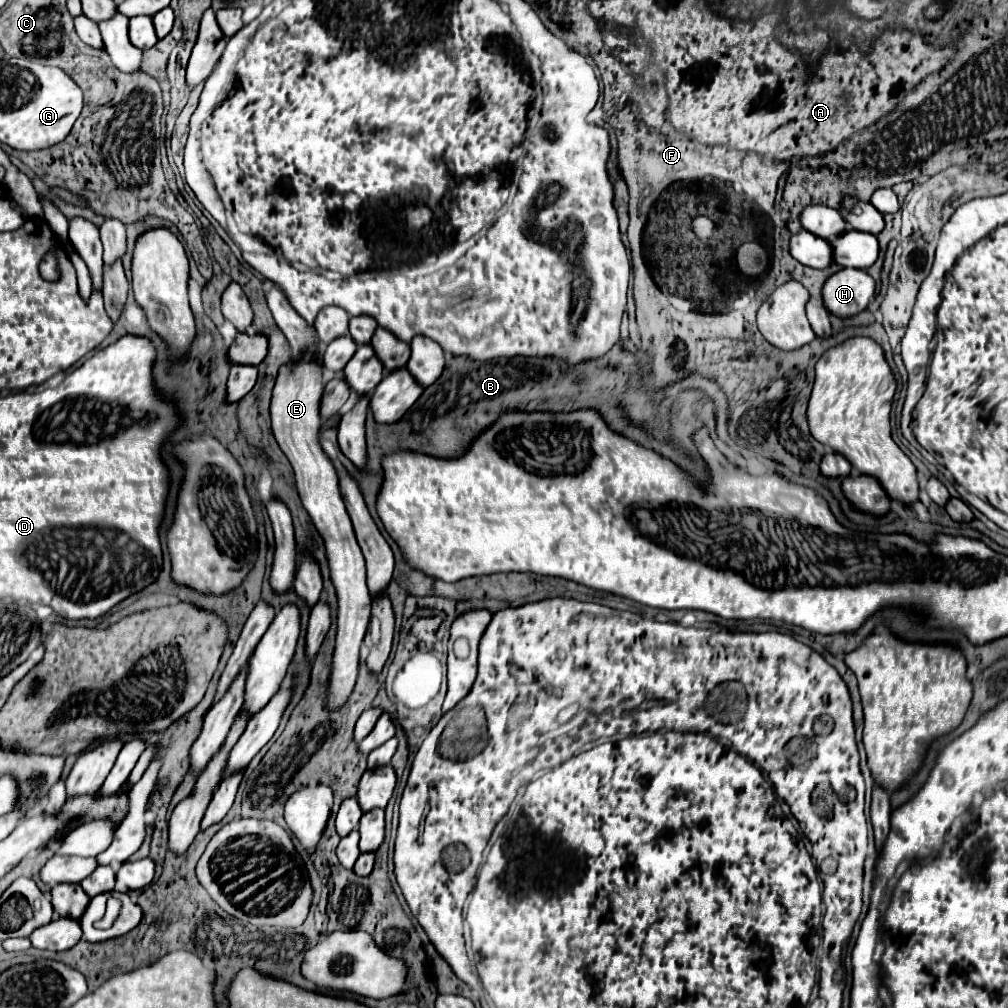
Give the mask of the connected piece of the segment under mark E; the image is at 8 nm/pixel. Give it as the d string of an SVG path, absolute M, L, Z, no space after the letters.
M286 365L282 369L282 377L278 377L272 397L272 431L274 437L284 451L284 455L290 459L294 473L296 473L296 485L302 499L304 509L310 513L318 533L324 539L328 563L332 581L336 585L338 593L338 635L336 635L336 651L334 651L334 667L330 675L330 689L328 689L328 703L326 707L330 711L340 709L342 703L346 703L348 695L354 689L356 675L358 675L358 657L360 657L360 645L366 635L368 619L370 619L370 593L366 587L366 567L364 557L360 551L360 545L354 537L354 529L350 523L350 517L346 513L340 489L338 489L338 475L324 453L320 445L320 397L324 389L324 371L322 365Z

